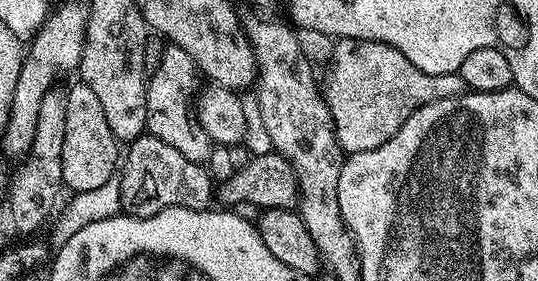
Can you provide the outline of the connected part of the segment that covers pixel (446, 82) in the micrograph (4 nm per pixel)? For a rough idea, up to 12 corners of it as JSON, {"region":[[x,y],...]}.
{"region":[[339,39],[324,99],[343,153],[376,150],[420,106],[461,96],[400,50]]}

